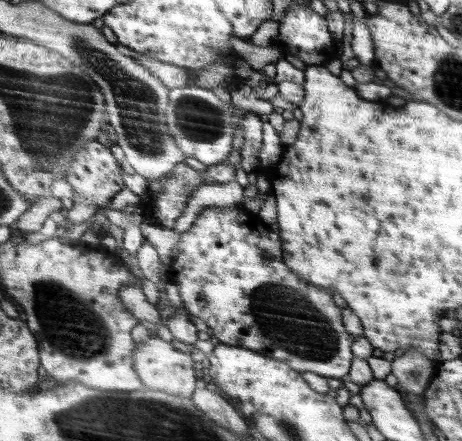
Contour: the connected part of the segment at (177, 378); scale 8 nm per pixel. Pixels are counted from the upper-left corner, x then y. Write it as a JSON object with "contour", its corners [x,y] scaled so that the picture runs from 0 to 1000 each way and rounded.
{"contour":[[[327,762],[318,771],[294,785],[290,798],[292,837],[301,855],[310,859],[312,882],[342,884],[368,893],[394,896],[400,900],[416,898],[422,889],[424,848],[416,834],[416,812],[372,785],[370,776],[338,762]]]}

